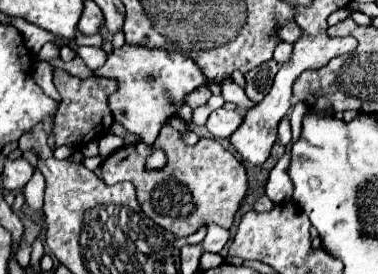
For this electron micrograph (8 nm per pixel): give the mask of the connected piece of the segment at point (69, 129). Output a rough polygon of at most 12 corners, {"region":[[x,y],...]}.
{"region":[[55,70],[55,148],[105,136],[115,80]]}

